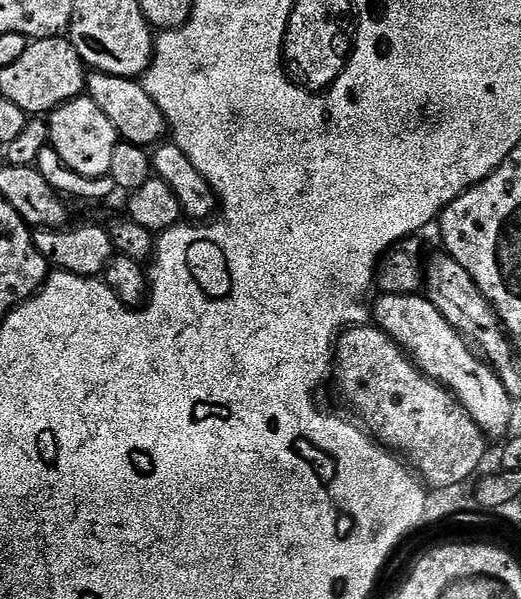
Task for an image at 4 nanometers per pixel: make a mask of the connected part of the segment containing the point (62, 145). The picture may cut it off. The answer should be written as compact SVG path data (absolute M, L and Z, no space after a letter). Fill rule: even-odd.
M84 94L78 100L62 104L50 113L49 127L51 129L49 147L61 158L61 162L65 162L65 166L69 166L69 170L85 178L109 176L113 150L117 149L121 137L119 131L115 129L115 124L109 122L105 110L101 110L97 102L93 102Z

